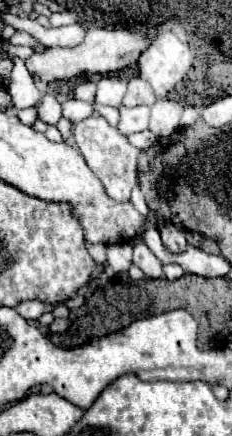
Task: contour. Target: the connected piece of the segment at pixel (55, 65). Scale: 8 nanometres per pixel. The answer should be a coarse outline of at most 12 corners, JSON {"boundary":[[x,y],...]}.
{"boundary":[[91,28],[25,60],[41,82],[111,74],[149,46],[141,30]]}

